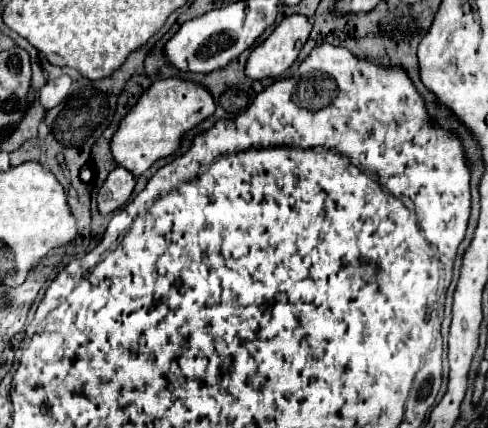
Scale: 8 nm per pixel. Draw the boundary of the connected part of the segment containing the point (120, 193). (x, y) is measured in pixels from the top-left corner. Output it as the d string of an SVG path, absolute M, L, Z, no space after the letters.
M116 167L98 191L100 213L108 215L108 213L120 209L122 205L126 205L126 201L130 199L132 191L134 191L134 185L136 185L136 175L132 171L126 171L124 167Z

